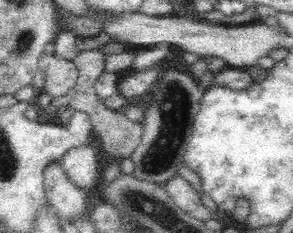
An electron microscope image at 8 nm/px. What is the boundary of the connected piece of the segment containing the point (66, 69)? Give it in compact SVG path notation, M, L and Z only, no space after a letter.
M51 53L39 57L38 70L45 76L41 92L53 98L65 96L78 79L78 68L75 61L55 58Z

